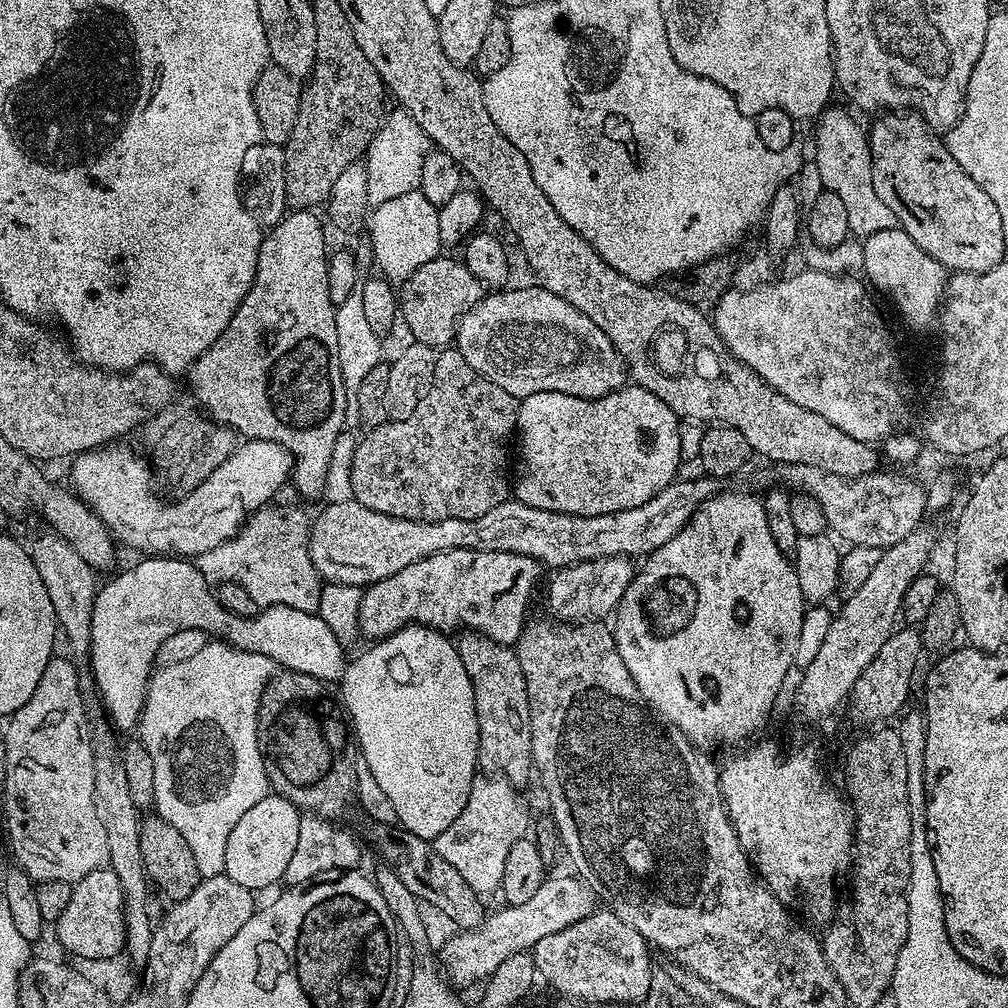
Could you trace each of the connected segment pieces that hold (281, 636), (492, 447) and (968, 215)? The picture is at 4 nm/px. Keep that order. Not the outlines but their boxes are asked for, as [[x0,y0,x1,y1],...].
[[92,556,345,733],[348,347,517,522],[868,114,1005,269]]

